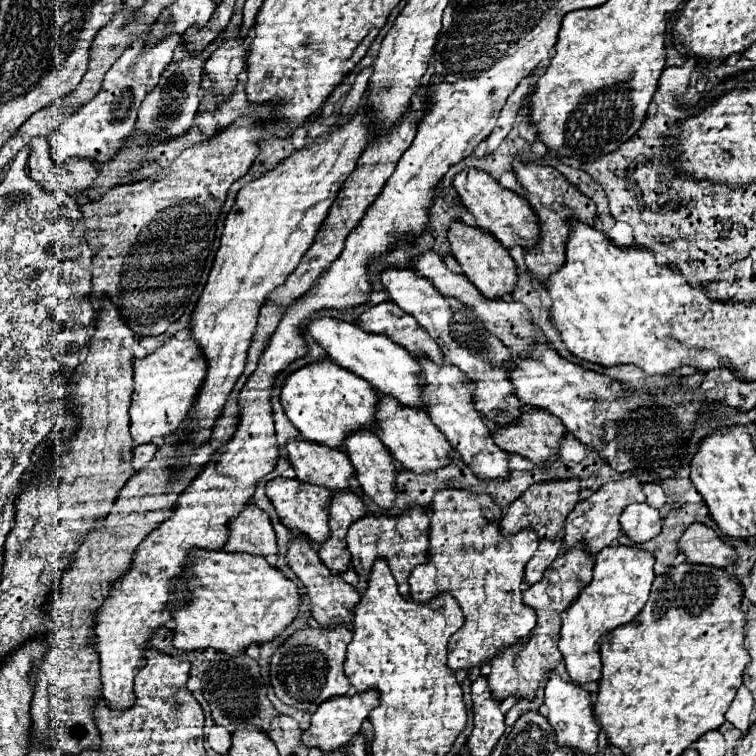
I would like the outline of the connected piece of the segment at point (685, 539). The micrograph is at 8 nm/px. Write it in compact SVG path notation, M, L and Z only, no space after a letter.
M691 524L679 540L679 552L687 556L689 564L705 564L727 568L737 560L737 552L719 540L719 536L705 524Z

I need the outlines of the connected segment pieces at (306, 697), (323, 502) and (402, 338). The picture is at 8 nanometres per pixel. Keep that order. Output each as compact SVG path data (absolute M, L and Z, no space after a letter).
M305 628L293 634L271 658L271 686L277 698L297 710L313 710L333 696L345 696L349 690L349 678L343 672L345 650L351 640L351 632L339 628Z
M275 478L265 486L265 490L285 528L305 534L305 538L309 538L311 542L317 542L317 544L323 544L331 536L327 522L329 522L329 500L331 500L333 492L329 492L327 488L321 488L321 486L315 486L315 484L305 484L297 478L293 478L293 480Z
M385 302L375 308L369 308L361 314L359 326L365 332L373 334L385 334L395 344L403 346L413 356L429 356L435 364L441 364L443 356L437 344L433 344L433 338L417 324L417 320L409 314L405 314L395 302Z

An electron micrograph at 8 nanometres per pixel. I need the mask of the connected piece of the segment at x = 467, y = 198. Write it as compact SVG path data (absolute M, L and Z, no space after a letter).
M469 168L455 176L453 186L457 194L461 196L463 206L475 216L477 228L489 232L495 240L499 240L505 248L521 246L521 248L533 248L537 244L539 236L539 220L535 212L531 210L529 202L523 200L519 194L505 190L497 180L493 180L487 172Z

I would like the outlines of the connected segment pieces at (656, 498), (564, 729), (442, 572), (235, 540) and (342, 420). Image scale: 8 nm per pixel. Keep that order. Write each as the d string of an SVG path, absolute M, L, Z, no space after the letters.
M645 484L643 492L647 496L647 504L653 508L661 508L667 502L667 496L665 496L661 484Z
M551 672L545 686L545 708L549 712L547 720L557 734L557 744L579 750L583 754L597 754L599 724L593 718L591 694L583 686L577 686L573 682L563 682L555 672Z
M445 488L435 494L431 504L431 528L429 528L429 562L417 566L411 572L409 586L411 598L415 602L429 602L437 594L449 592L461 606L465 614L465 626L459 628L449 640L449 656L447 668L453 672L459 670L473 670L487 662L491 662L503 648L513 646L525 636L531 636L531 630L537 624L535 610L525 606L521 600L521 582L525 564L531 560L533 552L537 550L537 536L533 530L521 530L515 536L501 536L499 532L501 522L501 508L489 496L477 496L467 490Z
M255 504L245 506L245 510L229 524L229 542L225 552L249 552L249 554L277 554L275 532L269 516Z
M323 360L293 372L285 380L281 402L287 418L305 440L339 450L349 434L375 428L375 406L379 402L379 394L363 378L337 366L335 362Z

